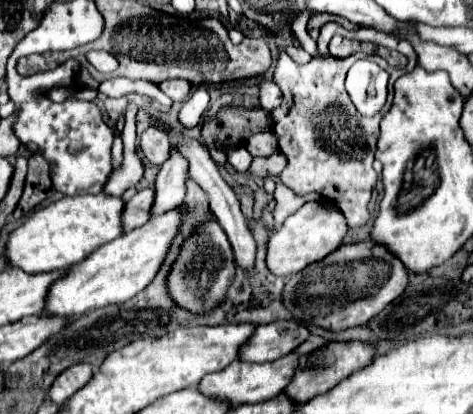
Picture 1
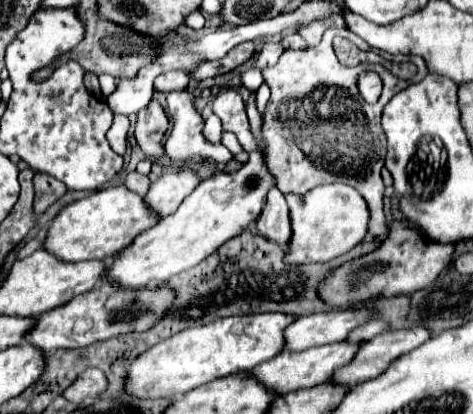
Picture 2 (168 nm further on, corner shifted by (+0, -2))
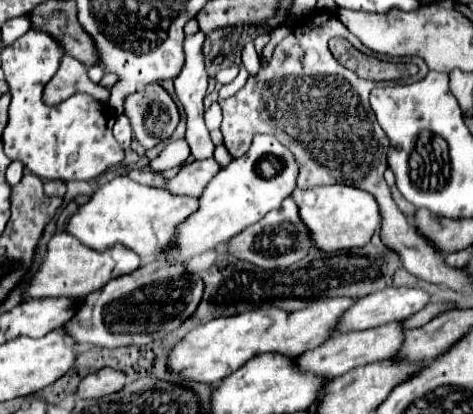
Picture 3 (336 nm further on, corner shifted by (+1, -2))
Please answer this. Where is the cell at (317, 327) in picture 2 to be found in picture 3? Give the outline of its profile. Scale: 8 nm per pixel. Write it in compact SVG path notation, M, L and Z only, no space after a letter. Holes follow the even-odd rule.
M387 287L359 299L337 325L337 333L361 331L379 327L391 321L401 321L415 315L429 303L431 295L423 289L397 289Z

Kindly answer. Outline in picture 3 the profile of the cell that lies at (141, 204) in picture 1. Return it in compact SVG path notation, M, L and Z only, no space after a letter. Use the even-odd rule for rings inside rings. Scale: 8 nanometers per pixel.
M213 157L211 159L203 159L203 161L193 161L191 165L183 167L173 179L169 179L165 189L173 191L177 195L199 197L203 193L203 187L207 187L211 177L217 175L219 169L221 167Z

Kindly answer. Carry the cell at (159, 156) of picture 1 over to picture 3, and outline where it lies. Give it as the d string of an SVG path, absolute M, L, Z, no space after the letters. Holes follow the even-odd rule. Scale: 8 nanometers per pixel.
M159 83L147 85L147 97L143 93L125 97L123 107L137 141L145 149L167 141L181 119L175 101Z

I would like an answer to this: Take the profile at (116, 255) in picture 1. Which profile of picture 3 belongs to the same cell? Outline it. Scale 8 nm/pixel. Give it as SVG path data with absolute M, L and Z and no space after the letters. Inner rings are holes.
M255 135L249 151L243 157L233 159L227 167L223 167L205 187L199 211L195 211L185 223L179 225L177 247L169 249L165 257L169 261L189 261L193 255L219 249L231 237L235 237L249 225L263 219L269 211L279 207L283 199L291 197L291 193L297 187L297 175L299 175L299 165L295 161L295 155L287 147L283 147L271 135ZM267 155L275 155L281 161L281 171L271 177L263 177L257 173L257 165Z

